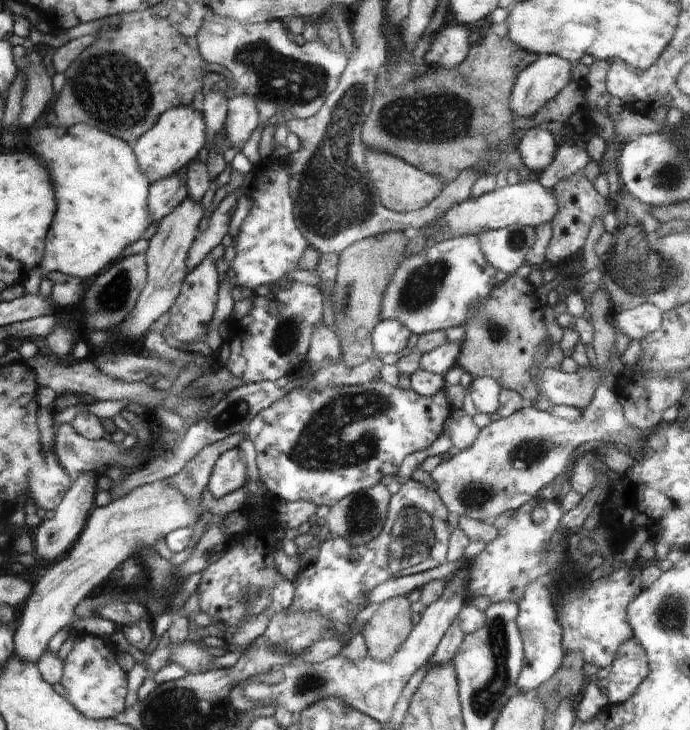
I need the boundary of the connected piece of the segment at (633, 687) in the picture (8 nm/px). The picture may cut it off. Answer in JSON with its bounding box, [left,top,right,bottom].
[608,637,649,704]

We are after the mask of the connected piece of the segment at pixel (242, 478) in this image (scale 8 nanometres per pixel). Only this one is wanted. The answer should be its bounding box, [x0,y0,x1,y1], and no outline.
[207,448,246,499]

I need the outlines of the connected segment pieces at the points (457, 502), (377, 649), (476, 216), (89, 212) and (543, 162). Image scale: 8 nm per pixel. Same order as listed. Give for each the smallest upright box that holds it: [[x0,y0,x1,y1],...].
[[430,383,650,523],[360,596,412,661],[424,179,558,242],[28,112,152,282],[516,125,558,174]]

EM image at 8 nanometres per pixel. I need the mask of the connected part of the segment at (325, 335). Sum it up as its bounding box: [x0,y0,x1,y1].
[306,321,341,364]

